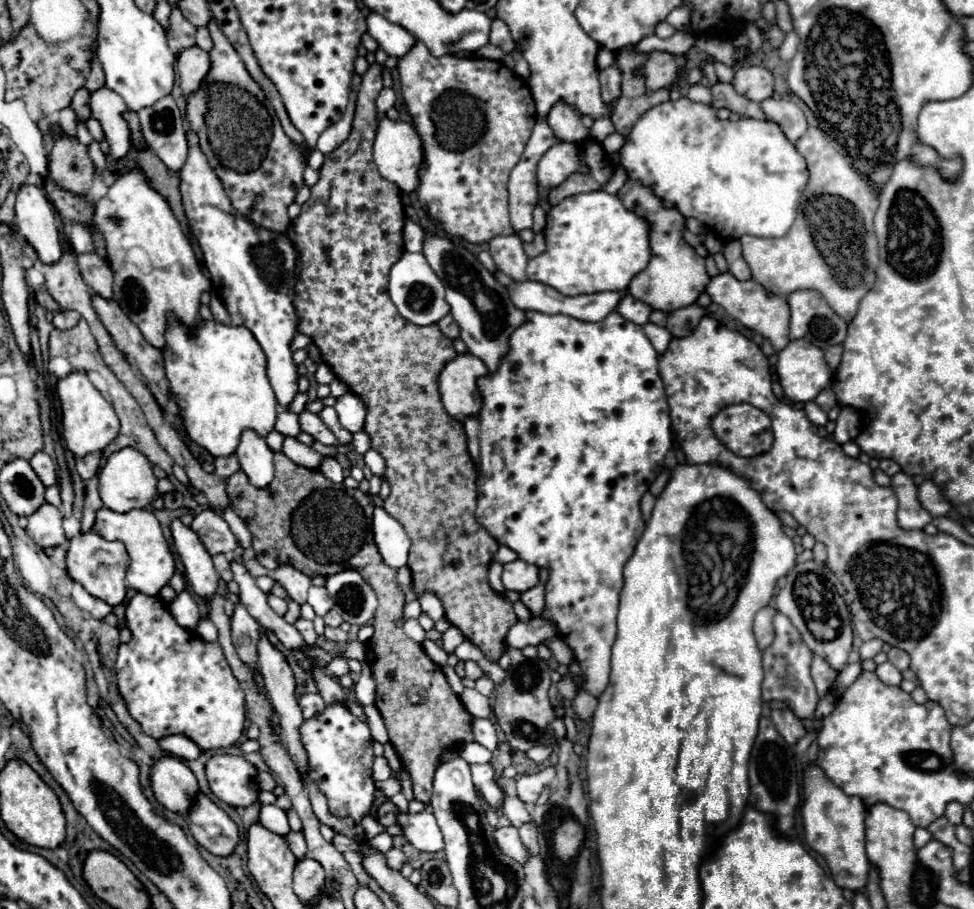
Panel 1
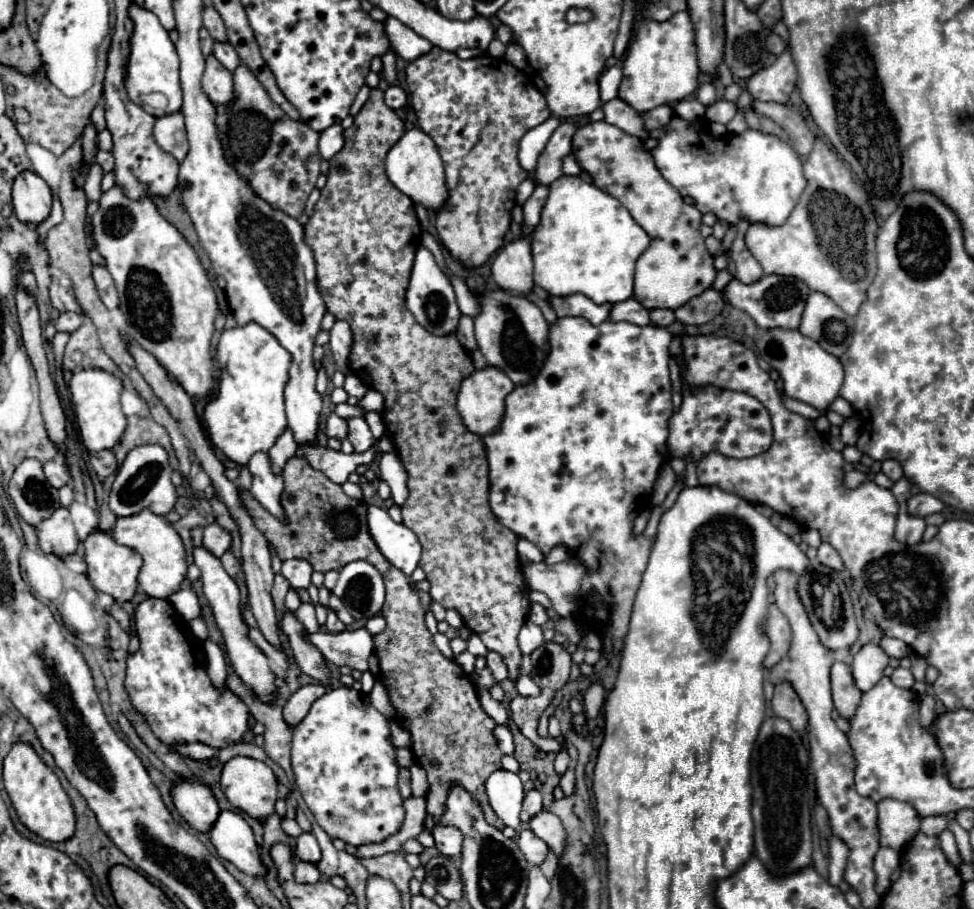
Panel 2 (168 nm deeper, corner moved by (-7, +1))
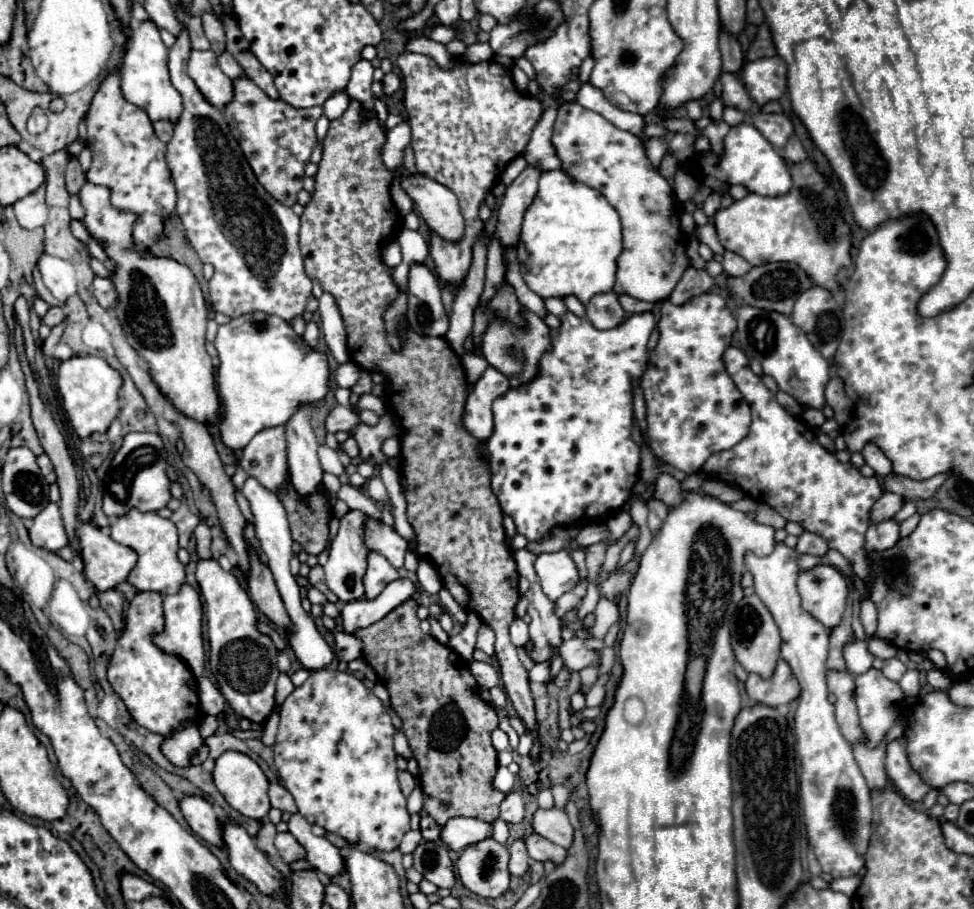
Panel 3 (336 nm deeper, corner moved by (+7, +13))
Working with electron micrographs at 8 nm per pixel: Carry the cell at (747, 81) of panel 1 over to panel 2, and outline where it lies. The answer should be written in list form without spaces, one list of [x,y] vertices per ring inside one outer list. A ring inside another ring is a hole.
[[[786,49],[770,67],[758,71],[748,79],[748,91],[754,99],[786,103],[796,87],[796,67],[790,51]]]

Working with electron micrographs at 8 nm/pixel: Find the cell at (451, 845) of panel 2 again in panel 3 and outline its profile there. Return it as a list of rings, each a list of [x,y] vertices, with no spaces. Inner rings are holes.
[[[454,817],[454,819],[448,819],[446,825],[440,827],[440,839],[452,851],[460,851],[472,843],[478,843],[480,839],[486,839],[488,835],[492,835],[492,825],[480,819]]]

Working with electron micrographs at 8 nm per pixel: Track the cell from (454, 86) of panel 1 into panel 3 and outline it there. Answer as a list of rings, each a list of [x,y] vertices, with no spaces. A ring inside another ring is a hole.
[[[404,51],[398,57],[398,67],[404,77],[404,105],[408,111],[408,123],[412,127],[412,149],[416,169],[432,177],[434,181],[446,185],[458,197],[466,221],[466,229],[460,241],[446,241],[436,233],[432,233],[430,237],[430,255],[434,259],[438,277],[446,283],[460,285],[472,263],[472,247],[484,231],[484,223],[480,219],[478,209],[480,205],[484,205],[488,191],[498,183],[506,165],[512,159],[524,155],[532,129],[540,121],[544,109],[538,99],[518,91],[512,81],[510,69],[494,59],[480,63],[456,63],[452,69],[442,69],[426,55]]]

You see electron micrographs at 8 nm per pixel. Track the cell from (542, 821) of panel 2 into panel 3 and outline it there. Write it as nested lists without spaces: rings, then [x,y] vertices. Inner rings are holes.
[[[558,807],[538,809],[532,817],[532,827],[534,827],[534,833],[546,837],[548,841],[552,841],[564,849],[568,849],[572,845],[572,839],[574,839],[572,825],[568,821],[568,815]]]

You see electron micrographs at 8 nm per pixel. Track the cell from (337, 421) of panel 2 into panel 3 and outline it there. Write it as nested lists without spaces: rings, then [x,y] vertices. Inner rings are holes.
[[[336,405],[336,407],[328,413],[324,425],[326,425],[326,431],[330,431],[330,433],[336,433],[336,431],[346,431],[346,433],[350,433],[352,427],[356,427],[358,421],[360,421],[360,419],[358,419],[358,413],[350,411],[350,409],[342,407],[342,405]]]

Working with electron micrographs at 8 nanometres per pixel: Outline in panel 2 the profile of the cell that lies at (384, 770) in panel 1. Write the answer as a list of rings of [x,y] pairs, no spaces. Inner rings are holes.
[[[400,769],[398,785],[400,785],[400,793],[402,793],[404,799],[412,797],[412,789],[410,789],[410,771],[408,771],[408,769]]]

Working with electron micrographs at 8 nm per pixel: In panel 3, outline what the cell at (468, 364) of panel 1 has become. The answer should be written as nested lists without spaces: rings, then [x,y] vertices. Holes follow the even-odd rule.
[[[488,367],[482,377],[474,383],[474,389],[466,397],[464,405],[464,427],[480,441],[488,439],[492,435],[492,401],[504,391],[508,391],[510,383],[506,375],[496,371],[494,367]]]

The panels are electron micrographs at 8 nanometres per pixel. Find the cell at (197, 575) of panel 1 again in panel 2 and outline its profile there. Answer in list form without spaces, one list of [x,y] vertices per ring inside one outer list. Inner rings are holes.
[[[198,547],[194,549],[194,563],[200,567],[202,571],[202,583],[204,583],[204,595],[210,601],[214,619],[218,629],[222,631],[224,637],[224,649],[230,661],[230,667],[234,669],[234,673],[240,677],[240,681],[252,691],[252,695],[260,701],[260,703],[274,703],[278,697],[278,687],[276,687],[276,675],[272,673],[266,655],[256,647],[256,643],[250,639],[248,635],[248,625],[242,617],[242,603],[240,603],[240,591],[236,581],[224,571],[222,563],[218,557],[214,557],[208,549]]]

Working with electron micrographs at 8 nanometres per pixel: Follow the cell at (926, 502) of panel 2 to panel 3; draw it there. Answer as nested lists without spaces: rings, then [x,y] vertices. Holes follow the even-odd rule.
[[[886,491],[872,507],[872,523],[884,521],[884,519],[892,519],[900,511],[902,505],[904,505],[904,499],[900,495]]]

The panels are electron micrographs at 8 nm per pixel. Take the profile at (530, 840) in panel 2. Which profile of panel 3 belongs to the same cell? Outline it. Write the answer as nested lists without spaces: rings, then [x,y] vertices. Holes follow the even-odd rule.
[[[532,833],[532,835],[524,837],[524,841],[526,841],[528,855],[530,855],[532,859],[536,859],[536,861],[542,861],[542,863],[544,863],[544,861],[550,859],[550,861],[554,861],[554,863],[562,863],[564,857],[566,857],[566,849],[564,849],[564,847],[560,847],[560,845],[548,841],[548,839],[544,839],[542,835]]]

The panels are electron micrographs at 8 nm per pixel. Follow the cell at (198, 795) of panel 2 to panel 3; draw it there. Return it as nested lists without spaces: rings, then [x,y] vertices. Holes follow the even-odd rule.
[[[184,795],[180,799],[180,811],[194,833],[198,833],[204,841],[222,847],[220,823],[216,823],[218,811],[212,803],[208,803],[204,797],[198,795]]]

